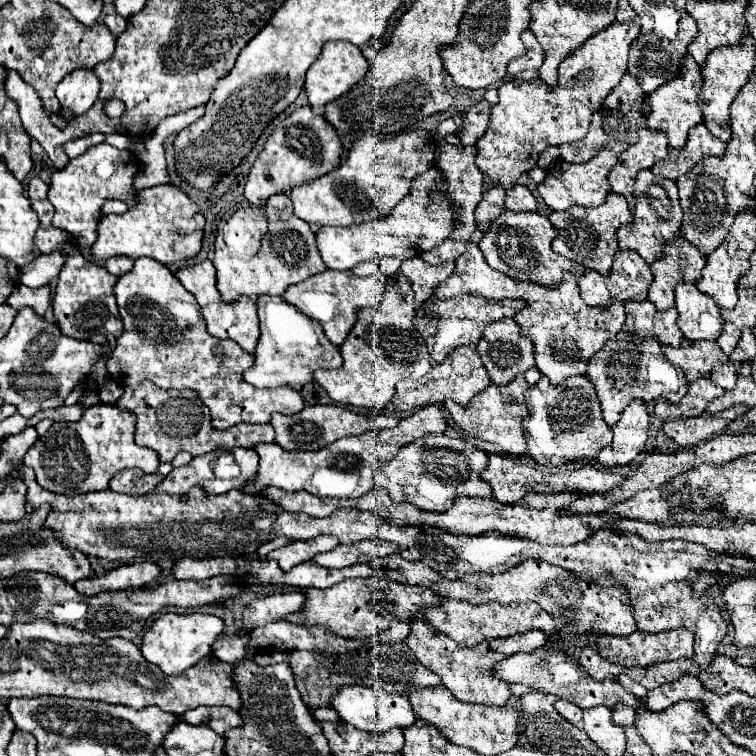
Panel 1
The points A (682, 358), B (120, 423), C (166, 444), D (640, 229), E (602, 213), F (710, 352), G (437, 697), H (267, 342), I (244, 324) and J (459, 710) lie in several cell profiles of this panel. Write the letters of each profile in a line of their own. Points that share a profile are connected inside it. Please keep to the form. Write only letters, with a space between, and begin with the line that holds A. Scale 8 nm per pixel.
A F
B
C
D
E
G J
H
I

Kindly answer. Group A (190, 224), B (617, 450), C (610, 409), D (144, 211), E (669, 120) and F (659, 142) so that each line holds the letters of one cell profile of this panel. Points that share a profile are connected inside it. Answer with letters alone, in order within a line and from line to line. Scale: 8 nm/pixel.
A D
B
C
E
F

